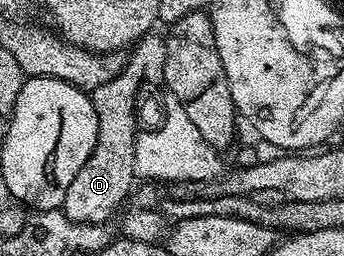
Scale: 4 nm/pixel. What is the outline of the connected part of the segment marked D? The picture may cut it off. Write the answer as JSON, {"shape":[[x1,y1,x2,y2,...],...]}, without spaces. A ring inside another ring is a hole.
{"shape":[[151,31,146,36,138,38,132,49,134,54,125,58,122,70,112,79,108,79,108,83,104,83,92,91,96,123,98,124,96,147,88,159,88,163,84,163,84,167,80,167,80,171,76,171,76,175,72,179,72,187,68,187,68,195,64,195,64,203,61,210,68,219,80,221,88,225,101,225,109,222,108,219,113,215,114,208,129,195,130,188,133,187,134,181,136,182,134,148,136,147,140,126,138,126,138,117,134,114,134,104,138,101,138,88,141,87,142,80,153,69,154,72,161,70,166,58,165,40,161,36,157,37,156,34,157,32]]}

